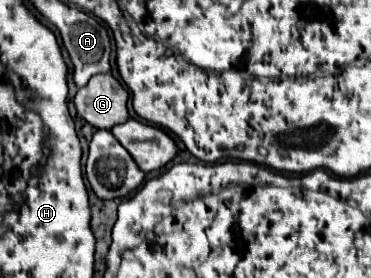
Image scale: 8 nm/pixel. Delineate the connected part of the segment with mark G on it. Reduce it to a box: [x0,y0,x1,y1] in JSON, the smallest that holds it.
[74,74,128,130]

